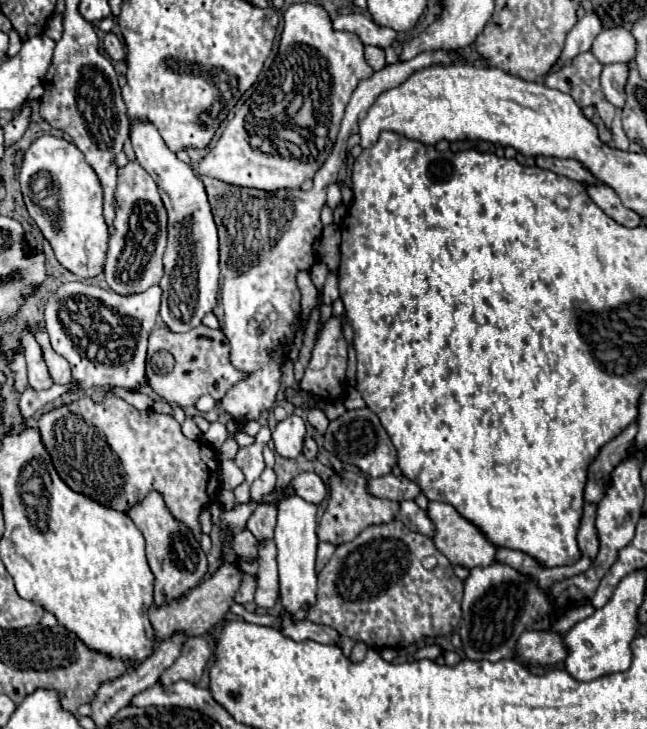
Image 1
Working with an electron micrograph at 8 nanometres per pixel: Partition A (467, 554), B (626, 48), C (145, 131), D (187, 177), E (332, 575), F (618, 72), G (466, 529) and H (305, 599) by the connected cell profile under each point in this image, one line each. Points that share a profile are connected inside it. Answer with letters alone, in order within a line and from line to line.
A G
B
C D
E
F
H

